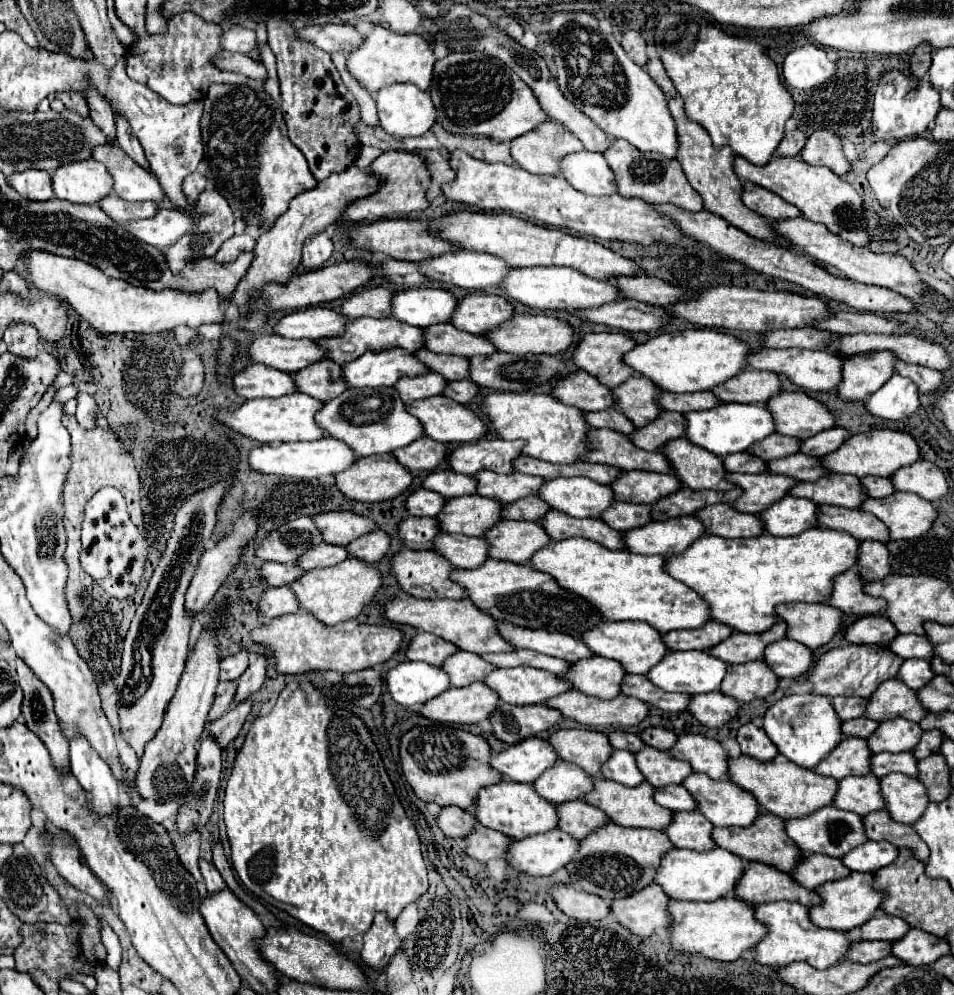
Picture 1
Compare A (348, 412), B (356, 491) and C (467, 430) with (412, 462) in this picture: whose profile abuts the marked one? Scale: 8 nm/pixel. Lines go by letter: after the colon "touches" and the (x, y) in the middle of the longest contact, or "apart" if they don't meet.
A: touches (407, 444)
B: touches (401, 464)
C: touches (434, 439)

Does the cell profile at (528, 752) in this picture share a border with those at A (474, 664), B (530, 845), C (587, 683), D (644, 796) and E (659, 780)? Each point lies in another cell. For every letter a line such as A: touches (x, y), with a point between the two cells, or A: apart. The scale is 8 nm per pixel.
A: apart
B: apart
C: apart
D: apart
E: apart

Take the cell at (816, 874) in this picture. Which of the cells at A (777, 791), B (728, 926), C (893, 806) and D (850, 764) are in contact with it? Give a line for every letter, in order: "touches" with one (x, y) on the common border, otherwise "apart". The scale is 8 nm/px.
A: apart
B: apart
C: apart
D: apart

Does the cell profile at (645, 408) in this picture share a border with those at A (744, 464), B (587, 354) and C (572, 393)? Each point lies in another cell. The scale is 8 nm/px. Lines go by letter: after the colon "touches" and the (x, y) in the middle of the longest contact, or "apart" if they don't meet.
A: apart
B: touches (624, 381)
C: touches (612, 397)

